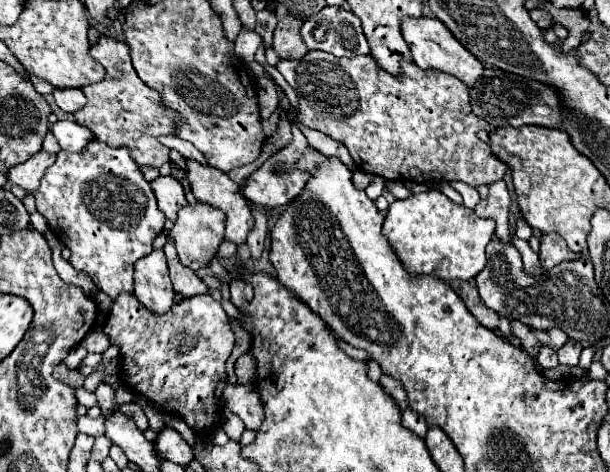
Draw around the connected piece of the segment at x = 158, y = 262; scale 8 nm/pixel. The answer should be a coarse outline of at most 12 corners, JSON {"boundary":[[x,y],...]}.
{"boundary":[[153,250],[135,264],[135,296],[165,314],[173,286],[165,254]]}

